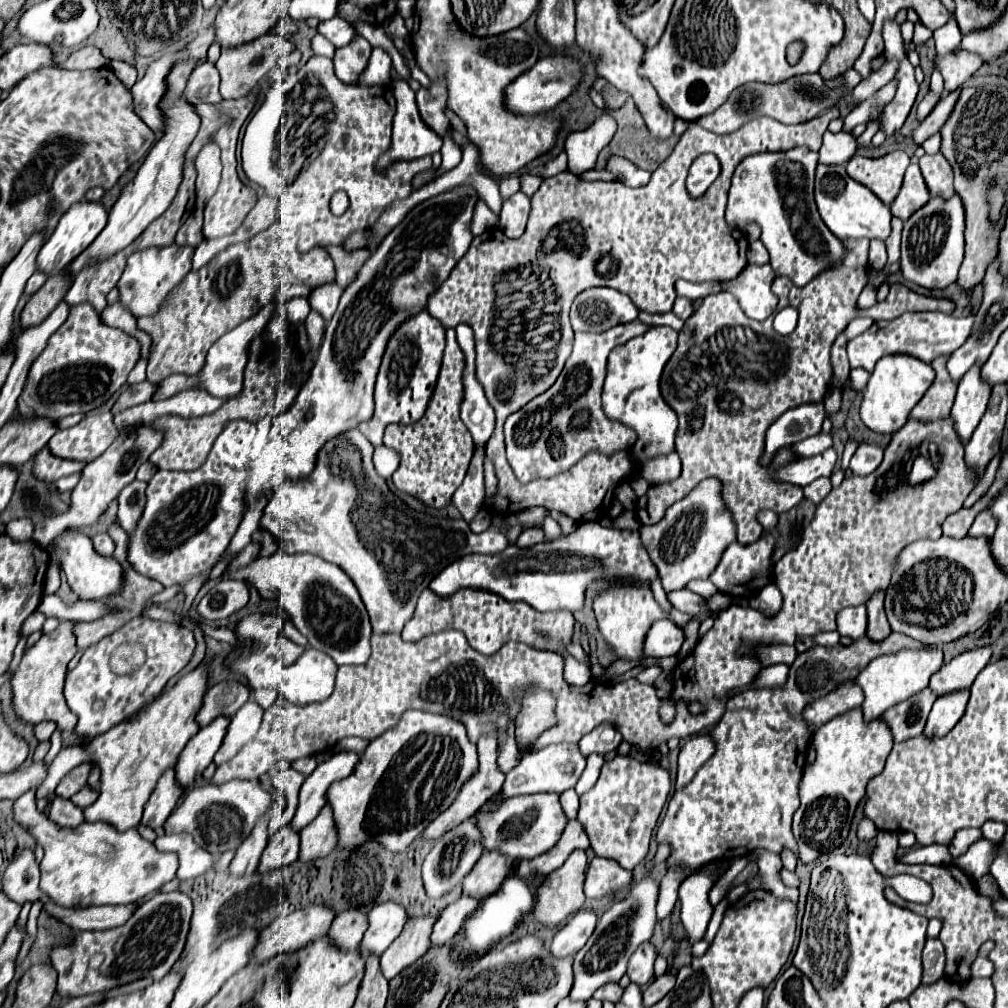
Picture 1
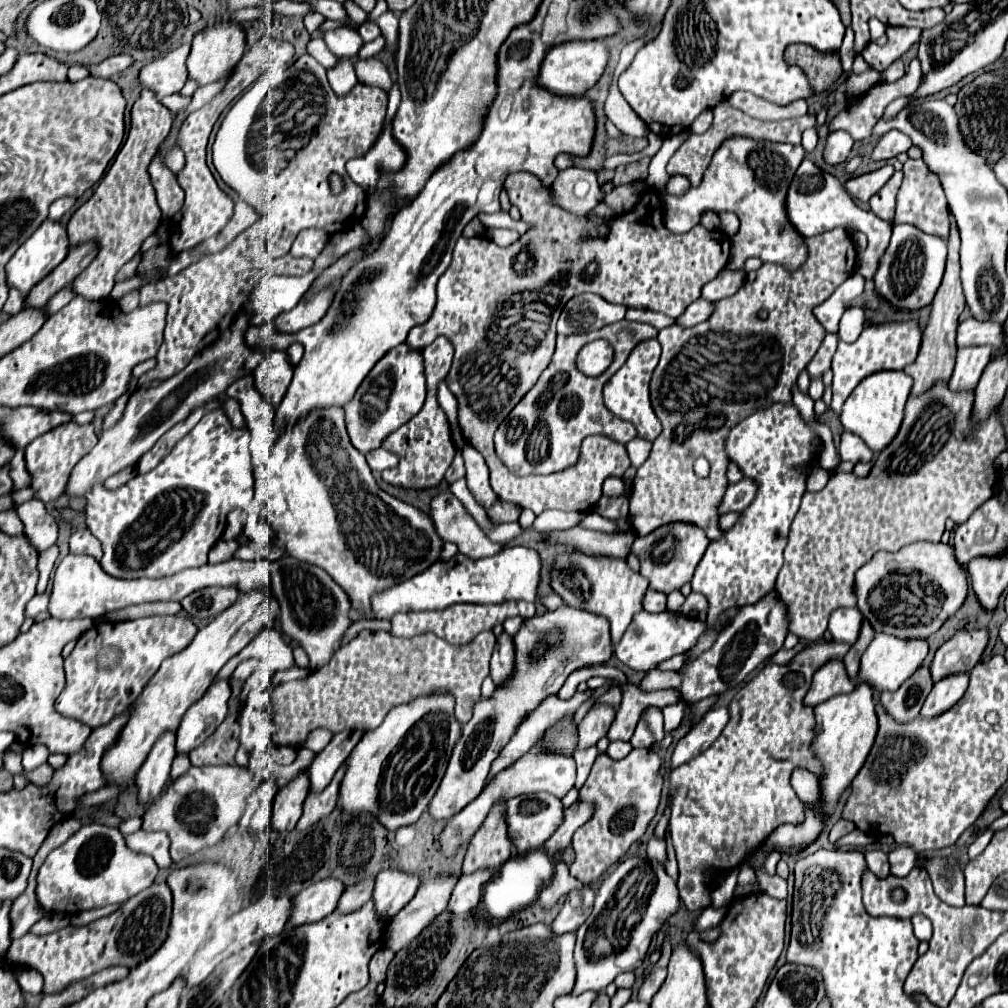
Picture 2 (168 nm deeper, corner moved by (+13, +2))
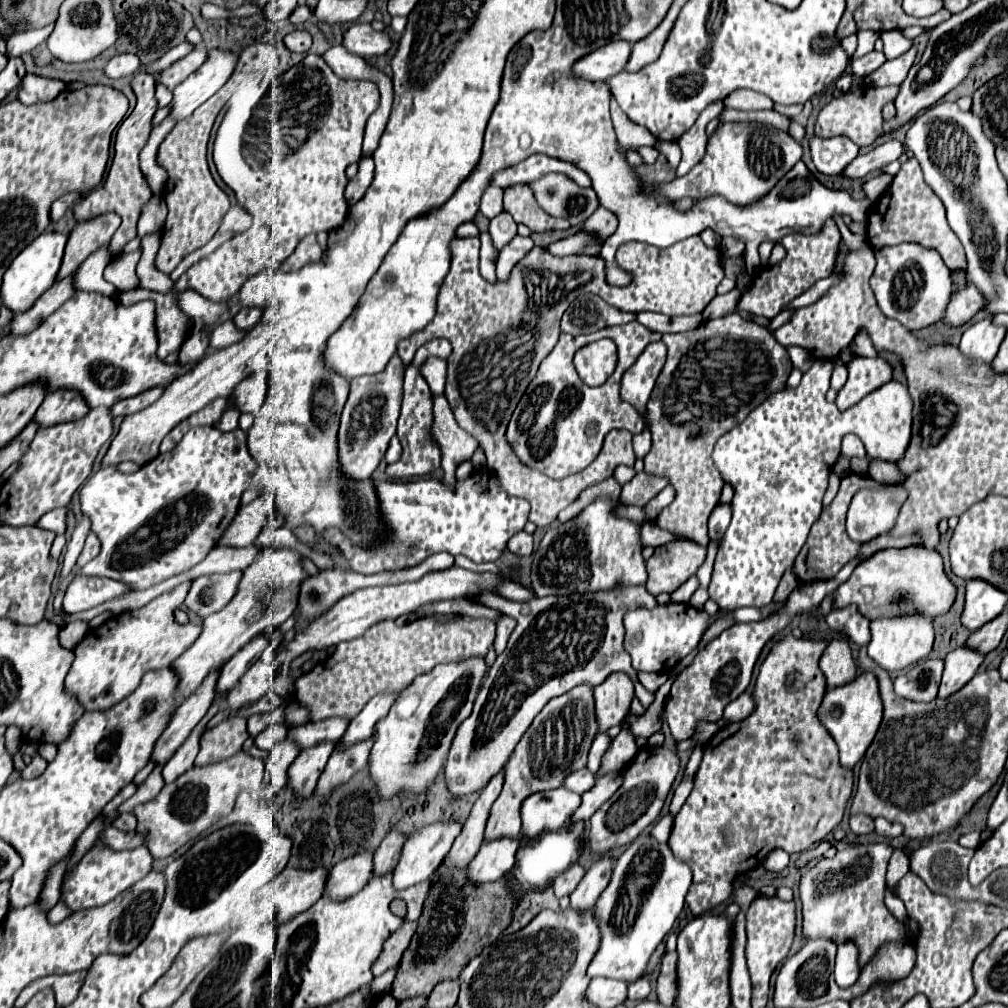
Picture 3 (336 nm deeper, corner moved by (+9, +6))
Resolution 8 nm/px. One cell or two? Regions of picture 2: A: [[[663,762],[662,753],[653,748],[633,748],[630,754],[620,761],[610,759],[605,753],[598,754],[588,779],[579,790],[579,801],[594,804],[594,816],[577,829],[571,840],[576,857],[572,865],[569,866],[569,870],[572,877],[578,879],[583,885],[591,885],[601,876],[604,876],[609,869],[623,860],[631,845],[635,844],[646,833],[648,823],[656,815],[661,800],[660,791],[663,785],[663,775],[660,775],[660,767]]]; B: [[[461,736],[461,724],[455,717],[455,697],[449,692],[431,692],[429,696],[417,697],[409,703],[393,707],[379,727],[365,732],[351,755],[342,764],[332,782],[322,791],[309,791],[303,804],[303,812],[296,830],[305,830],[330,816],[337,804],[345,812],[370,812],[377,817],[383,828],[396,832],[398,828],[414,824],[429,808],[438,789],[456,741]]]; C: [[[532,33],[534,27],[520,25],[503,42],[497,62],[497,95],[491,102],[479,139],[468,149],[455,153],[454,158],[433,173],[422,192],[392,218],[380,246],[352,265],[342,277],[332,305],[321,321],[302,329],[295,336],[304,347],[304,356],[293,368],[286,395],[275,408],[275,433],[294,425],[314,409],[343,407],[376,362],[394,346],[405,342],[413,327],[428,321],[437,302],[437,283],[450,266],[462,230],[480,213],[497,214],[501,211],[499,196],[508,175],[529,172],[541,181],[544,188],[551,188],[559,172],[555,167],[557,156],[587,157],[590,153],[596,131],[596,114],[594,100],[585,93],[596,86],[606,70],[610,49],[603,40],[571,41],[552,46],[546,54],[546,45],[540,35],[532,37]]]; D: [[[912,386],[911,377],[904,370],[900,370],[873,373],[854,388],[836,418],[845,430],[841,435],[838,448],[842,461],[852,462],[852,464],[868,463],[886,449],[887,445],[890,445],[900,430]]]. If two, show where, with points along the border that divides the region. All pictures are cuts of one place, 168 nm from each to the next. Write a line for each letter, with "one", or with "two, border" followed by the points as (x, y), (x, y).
A: one
B: two, border (345, 763), (346, 770), (339, 784), (338, 803)
C: two, border (547, 54), (542, 59), (537, 81), (556, 94), (585, 94)
D: two, border (845, 431), (857, 434), (875, 455)

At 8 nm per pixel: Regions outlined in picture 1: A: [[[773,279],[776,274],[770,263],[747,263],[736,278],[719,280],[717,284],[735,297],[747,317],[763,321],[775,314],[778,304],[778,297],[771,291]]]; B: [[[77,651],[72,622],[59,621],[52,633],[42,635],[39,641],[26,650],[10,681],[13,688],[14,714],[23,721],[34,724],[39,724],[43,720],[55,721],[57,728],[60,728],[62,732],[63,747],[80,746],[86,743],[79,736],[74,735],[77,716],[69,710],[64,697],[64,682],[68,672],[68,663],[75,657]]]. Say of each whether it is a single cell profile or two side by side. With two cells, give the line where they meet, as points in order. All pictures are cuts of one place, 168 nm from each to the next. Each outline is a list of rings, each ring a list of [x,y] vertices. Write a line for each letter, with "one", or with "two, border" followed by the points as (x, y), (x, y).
A: one
B: one

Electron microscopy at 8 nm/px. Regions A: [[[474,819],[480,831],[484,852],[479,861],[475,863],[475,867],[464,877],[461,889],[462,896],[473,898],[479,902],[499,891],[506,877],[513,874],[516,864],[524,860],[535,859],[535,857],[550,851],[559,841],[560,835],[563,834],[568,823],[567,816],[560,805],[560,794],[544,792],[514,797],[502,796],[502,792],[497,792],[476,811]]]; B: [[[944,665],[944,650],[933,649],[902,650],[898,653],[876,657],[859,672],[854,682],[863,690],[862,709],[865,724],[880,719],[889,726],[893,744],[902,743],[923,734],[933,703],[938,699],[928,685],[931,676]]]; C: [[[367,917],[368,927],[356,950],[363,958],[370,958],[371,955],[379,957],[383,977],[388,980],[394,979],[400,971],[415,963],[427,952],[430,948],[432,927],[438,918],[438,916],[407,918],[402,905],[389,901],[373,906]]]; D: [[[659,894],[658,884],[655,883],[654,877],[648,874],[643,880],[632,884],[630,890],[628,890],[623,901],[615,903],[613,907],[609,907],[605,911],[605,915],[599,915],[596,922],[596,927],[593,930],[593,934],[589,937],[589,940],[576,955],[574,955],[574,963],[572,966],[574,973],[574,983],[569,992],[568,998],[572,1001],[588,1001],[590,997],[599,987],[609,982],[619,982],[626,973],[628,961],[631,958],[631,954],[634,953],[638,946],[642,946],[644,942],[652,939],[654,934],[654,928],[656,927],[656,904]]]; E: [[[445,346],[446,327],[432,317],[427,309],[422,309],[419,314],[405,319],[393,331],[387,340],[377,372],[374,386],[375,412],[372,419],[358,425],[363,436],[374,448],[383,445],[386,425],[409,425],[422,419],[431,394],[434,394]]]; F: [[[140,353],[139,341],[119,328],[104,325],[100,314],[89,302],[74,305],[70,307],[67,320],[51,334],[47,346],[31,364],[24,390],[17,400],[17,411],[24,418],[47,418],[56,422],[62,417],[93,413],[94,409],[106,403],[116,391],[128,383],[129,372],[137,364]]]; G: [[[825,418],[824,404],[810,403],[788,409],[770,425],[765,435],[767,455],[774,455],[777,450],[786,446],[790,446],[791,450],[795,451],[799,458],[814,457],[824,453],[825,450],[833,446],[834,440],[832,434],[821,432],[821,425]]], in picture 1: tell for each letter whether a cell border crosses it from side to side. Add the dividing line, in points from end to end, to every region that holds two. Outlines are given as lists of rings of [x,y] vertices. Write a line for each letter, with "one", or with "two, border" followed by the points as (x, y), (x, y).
A: two, border (484, 852), (486, 850), (497, 850), (508, 862), (514, 865)
B: two, border (927, 688), (923, 688), (909, 698), (890, 706), (881, 717)
C: two, border (408, 918), (398, 935), (379, 957)
D: one
E: one
F: one
G: two, border (820, 432), (804, 438), (789, 445)

